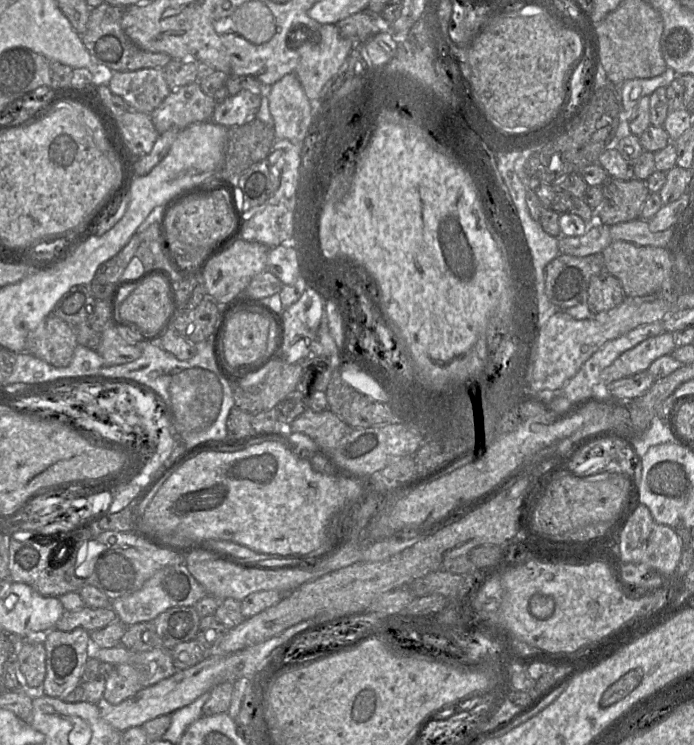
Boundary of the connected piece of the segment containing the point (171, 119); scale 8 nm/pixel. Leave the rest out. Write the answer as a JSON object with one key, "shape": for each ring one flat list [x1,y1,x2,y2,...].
{"shape":[[199,82,171,89,169,95,151,113,151,119,159,134,170,128,187,126,212,119,217,105,213,96,206,94]]}

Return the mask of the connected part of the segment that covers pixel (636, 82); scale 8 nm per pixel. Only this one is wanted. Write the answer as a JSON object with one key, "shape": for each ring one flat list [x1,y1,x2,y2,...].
{"shape":[[668,68,662,75,648,79,632,79,621,84,621,122,607,149,616,149,622,138,631,135,629,116,641,98,650,96,659,87,667,87,672,79,673,73]]}

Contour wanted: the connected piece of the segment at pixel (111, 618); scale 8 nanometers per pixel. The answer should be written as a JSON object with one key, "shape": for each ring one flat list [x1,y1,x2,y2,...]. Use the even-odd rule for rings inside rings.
{"shape":[[83,607,76,611,65,611,57,621,54,629,70,632,82,628,88,632,101,629,118,620,117,614,111,607,93,608]]}

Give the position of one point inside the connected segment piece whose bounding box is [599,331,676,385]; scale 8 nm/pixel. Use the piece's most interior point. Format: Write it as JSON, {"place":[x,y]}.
{"place":[639,358]}

